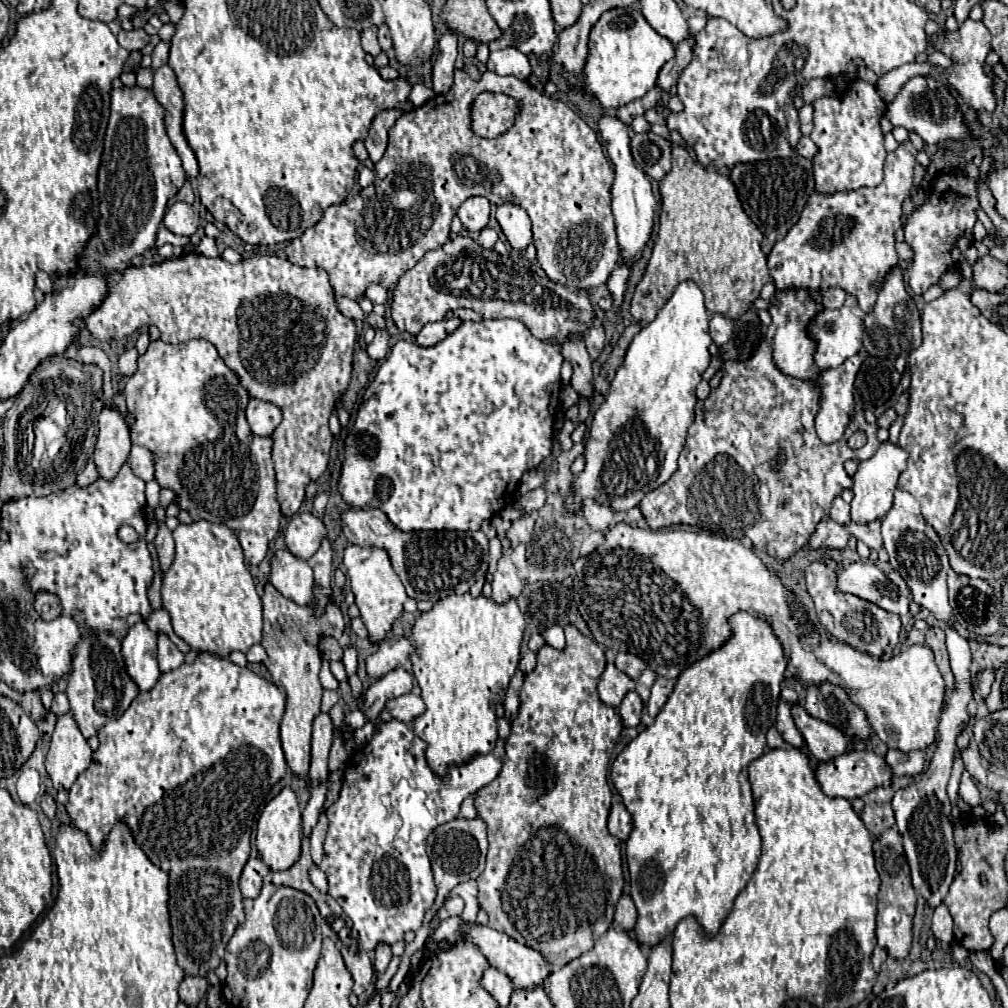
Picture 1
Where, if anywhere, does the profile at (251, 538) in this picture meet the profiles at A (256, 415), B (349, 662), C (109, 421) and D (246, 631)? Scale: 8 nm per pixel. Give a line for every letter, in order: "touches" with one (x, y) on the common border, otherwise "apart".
A: touches (249, 425)
B: apart
C: touches (129, 432)
D: touches (233, 532)

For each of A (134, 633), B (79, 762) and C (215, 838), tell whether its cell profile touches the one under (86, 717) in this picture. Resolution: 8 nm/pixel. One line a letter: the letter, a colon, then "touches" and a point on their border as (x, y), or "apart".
A: touches (125, 667)
B: touches (77, 725)
C: touches (119, 717)

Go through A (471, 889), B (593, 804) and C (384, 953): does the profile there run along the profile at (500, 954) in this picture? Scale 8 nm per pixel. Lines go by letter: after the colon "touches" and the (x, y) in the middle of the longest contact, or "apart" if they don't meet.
A: touches (468, 921)
B: touches (521, 943)
C: apart

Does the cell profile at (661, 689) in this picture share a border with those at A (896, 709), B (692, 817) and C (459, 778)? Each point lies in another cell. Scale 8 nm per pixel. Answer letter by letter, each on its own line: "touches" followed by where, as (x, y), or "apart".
A: touches (666, 677)
B: touches (667, 699)
C: apart

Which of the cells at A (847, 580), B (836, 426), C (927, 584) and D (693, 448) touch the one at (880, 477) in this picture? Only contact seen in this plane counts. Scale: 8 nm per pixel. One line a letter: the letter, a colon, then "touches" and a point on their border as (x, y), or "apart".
A: apart
B: apart
C: touches (891, 505)
D: touches (872, 454)

